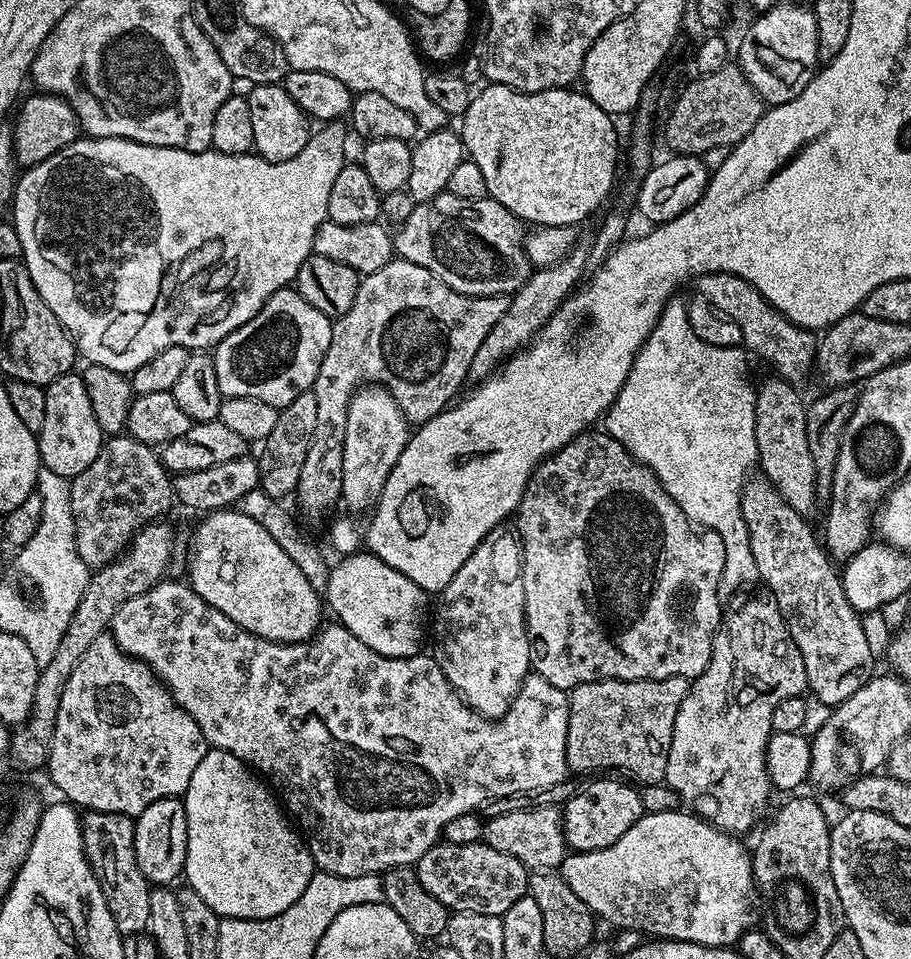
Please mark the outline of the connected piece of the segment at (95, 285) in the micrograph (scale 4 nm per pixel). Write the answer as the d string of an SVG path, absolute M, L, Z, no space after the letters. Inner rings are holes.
M328 122L323 126L317 127L320 129L317 132L315 129L309 135L306 146L302 146L302 151L299 154L294 154L294 158L290 158L286 162L270 162L269 160L263 160L262 157L255 154L235 156L234 154L222 154L215 150L187 152L181 148L159 148L153 144L139 144L133 140L102 138L98 136L95 138L77 138L70 146L58 150L58 154L50 154L50 158L46 158L46 162L38 162L32 168L27 169L16 181L16 192L12 196L12 207L10 209L10 223L18 230L18 238L22 241L22 263L27 266L30 278L34 282L42 302L46 302L46 306L50 306L50 310L54 310L58 322L72 337L72 343L75 344L77 353L83 359L85 356L85 361L88 364L106 366L106 370L131 374L134 370L138 370L138 366L142 366L142 362L150 362L150 358L154 358L154 354L162 354L162 350L170 350L170 346L182 346L189 350L215 349L217 344L223 342L234 330L238 330L238 326L250 322L250 318L254 318L254 314L258 314L258 310L262 310L264 303L274 293L289 287L295 281L302 262L306 262L306 258L313 255L312 239L314 234L318 230L318 226L322 226L325 220L328 219L330 186L334 186L334 178L338 178L338 170L342 170L346 163L346 157L344 157L344 132L340 127L341 125L336 122Z

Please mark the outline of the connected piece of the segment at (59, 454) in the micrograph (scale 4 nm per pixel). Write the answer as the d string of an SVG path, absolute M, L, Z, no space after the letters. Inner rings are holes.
M76 370L62 374L50 382L44 392L46 415L38 433L41 465L69 478L82 474L82 470L98 458L98 450L106 439L98 426L98 418L94 418L94 409L90 407L90 394L86 394L83 375Z

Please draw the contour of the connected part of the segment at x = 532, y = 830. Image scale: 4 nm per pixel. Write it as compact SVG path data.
M520 808L504 812L484 825L483 841L494 850L516 856L529 870L556 870L569 855L562 812L557 808Z

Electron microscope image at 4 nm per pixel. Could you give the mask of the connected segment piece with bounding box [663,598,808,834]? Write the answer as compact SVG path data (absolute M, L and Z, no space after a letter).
M771 598L748 600L741 608L734 609L729 616L727 613L722 627L716 631L710 662L706 666L706 670L689 683L686 698L674 718L674 734L670 738L670 754L666 762L663 783L676 792L681 805L687 806L700 819L707 820L714 827L733 834L744 834L740 832L750 831L759 822L760 815L763 814L764 807L768 804L768 795L774 792L772 778L768 775L768 745L764 743L773 733L770 718L774 715L774 706L778 706L778 702L782 702L782 698L801 695L807 687L806 666L802 666L802 654L798 650L798 646L794 646L794 642L790 638L790 630L784 621L784 615L780 612L780 607L776 605L775 600Z

